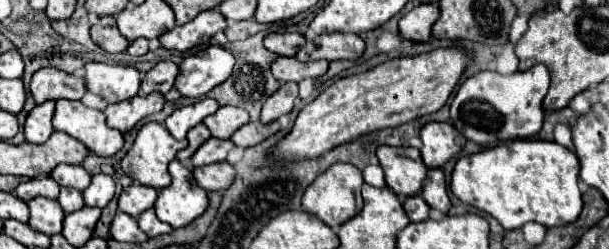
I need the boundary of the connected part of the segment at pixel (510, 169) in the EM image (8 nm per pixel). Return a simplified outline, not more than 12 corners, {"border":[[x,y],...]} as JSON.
{"border":[[547,140],[461,156],[451,192],[503,228],[581,214],[579,160]]}

